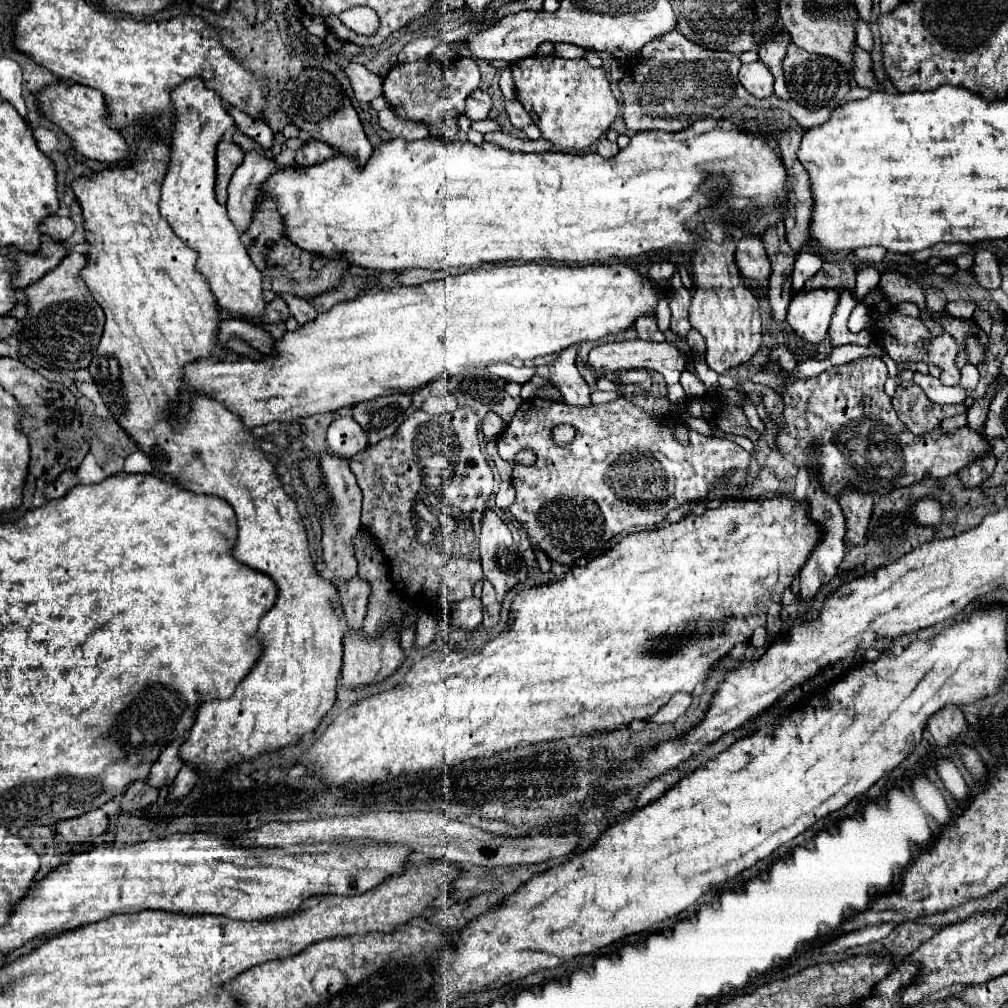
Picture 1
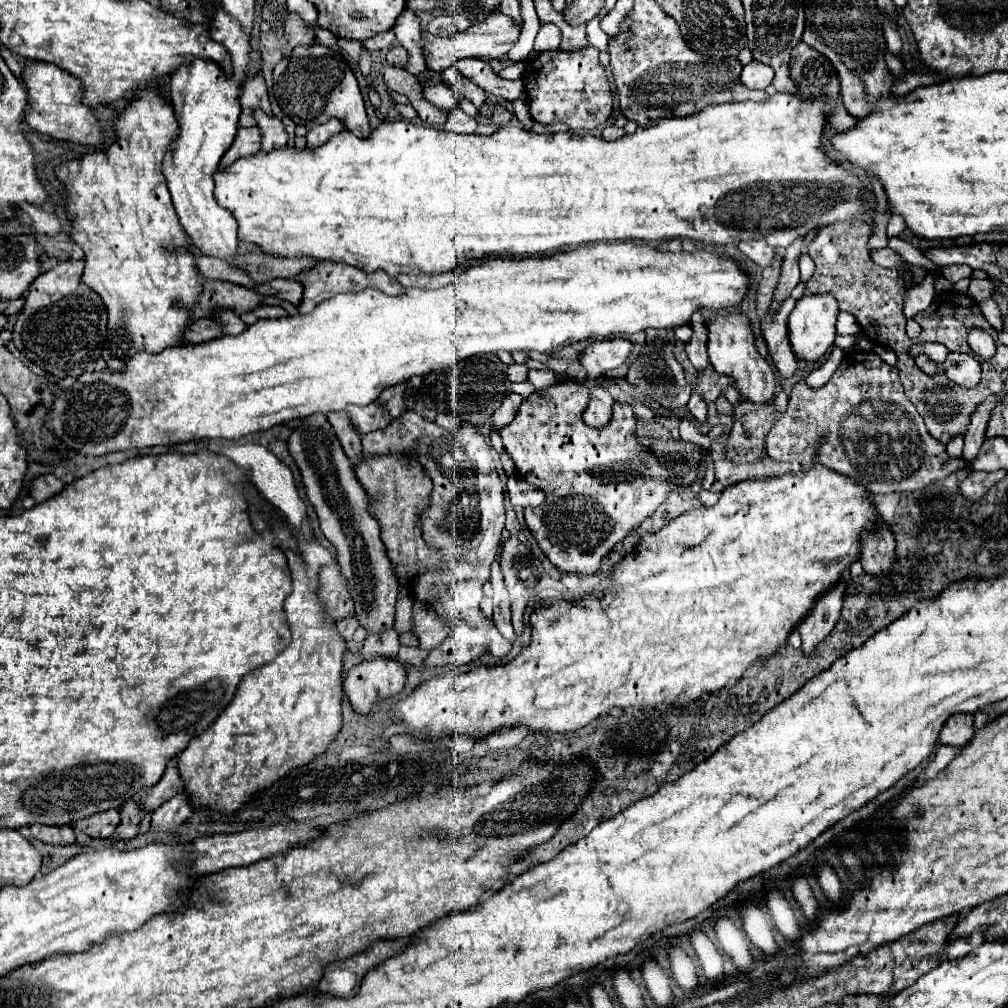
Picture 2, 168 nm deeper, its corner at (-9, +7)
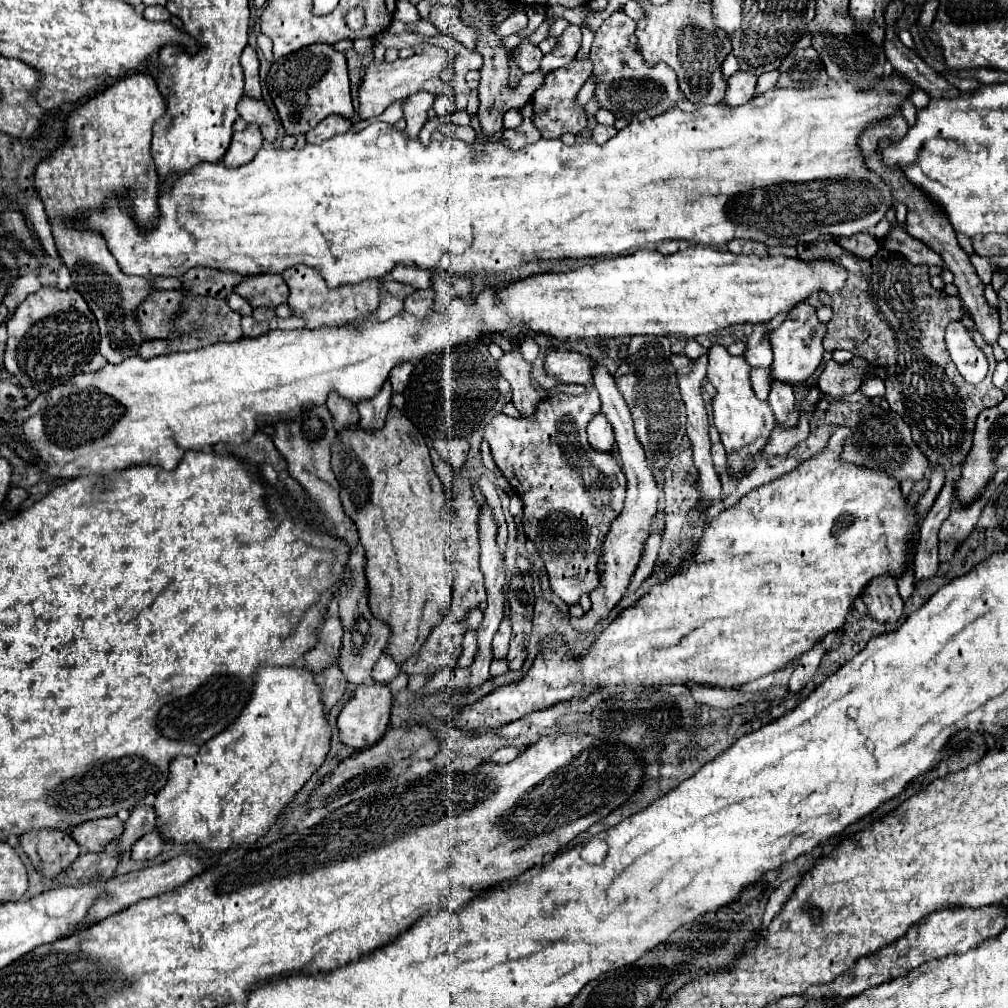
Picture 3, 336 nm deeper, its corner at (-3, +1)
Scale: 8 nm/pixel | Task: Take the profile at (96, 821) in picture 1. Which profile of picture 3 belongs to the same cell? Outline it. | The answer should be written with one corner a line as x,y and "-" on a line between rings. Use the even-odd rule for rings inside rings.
114,815
114,817
86,821
74,827
70,835
84,851
102,851
112,839
118,839
122,831
124,831
124,823

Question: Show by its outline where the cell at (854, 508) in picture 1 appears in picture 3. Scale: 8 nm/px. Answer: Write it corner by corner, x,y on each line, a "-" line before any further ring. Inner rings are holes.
892,575
874,577
862,591
862,601
866,603
870,615
878,621
896,623
902,615
902,597
898,595
896,579

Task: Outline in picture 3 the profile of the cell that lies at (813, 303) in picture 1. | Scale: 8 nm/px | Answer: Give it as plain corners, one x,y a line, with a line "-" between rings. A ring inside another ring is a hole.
806,301
798,303
788,313
786,321
778,329
770,331
770,343
772,343
772,351
774,351
772,375
776,379
788,381
788,383
806,381
822,361
822,353
824,353
822,339
824,339
824,335
826,335
826,323
818,321
816,309

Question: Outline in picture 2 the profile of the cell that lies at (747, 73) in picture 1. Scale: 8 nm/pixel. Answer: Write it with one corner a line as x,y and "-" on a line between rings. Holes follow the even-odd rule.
752,61
742,69
740,81
744,87
748,89
766,89
774,79
774,71
772,67
760,63
760,61

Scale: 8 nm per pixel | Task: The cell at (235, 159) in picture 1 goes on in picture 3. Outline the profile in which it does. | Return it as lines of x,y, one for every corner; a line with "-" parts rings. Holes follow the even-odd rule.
248,125
244,131
240,133
234,133
232,137
232,143
222,159
222,163
226,167
238,167
238,165
244,165
248,163
256,153
258,149
262,147
262,135
258,131
258,127
254,125

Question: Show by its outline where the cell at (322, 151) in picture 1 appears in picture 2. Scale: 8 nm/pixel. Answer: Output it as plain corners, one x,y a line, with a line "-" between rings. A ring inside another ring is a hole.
336,119
312,127
312,129
308,131
308,135
306,135
306,139
308,139
308,147
312,149
312,147
320,147
320,145
324,145
332,135
340,133
342,129
344,129
344,123
340,123
340,121
336,121

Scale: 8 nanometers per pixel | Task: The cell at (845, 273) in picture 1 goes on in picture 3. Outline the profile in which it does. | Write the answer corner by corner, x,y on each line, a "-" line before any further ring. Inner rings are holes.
834,237
816,241
800,251
802,261
834,261
848,271
846,285
836,291
820,291
808,297
814,307
830,305
834,317
828,321
824,339
826,351
846,349
864,357
868,365
886,365
890,379
886,381
886,401
892,411
902,415
910,425
914,441
930,459
930,467
942,465
946,471
964,463
974,433
974,421
986,407
994,407
1004,399
1000,389
976,389
966,383
954,367
946,349
944,333
950,321
968,319
958,297
936,291
930,285
928,267
912,265
902,255
880,249
870,261
860,261
842,249

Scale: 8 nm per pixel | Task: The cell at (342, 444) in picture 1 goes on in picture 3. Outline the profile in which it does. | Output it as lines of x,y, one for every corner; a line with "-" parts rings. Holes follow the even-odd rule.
384,383
382,391
374,399
370,399
366,403
358,403
360,427
364,431
378,431
378,429
384,427
386,415
390,411
390,399
392,399
390,383

